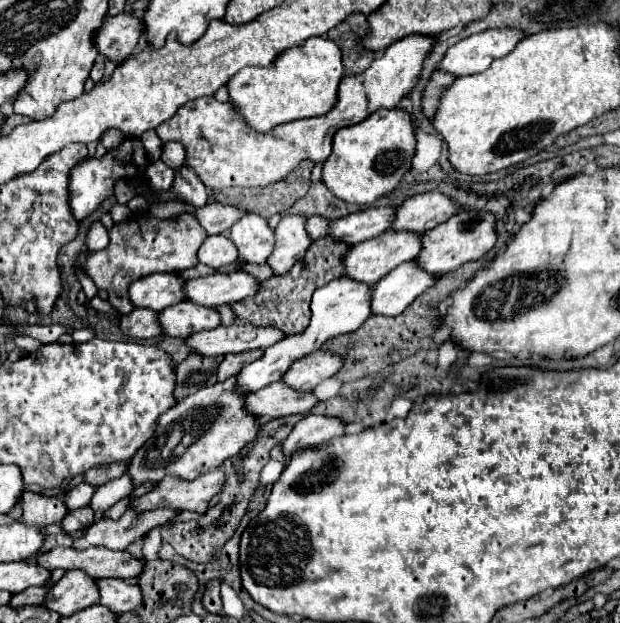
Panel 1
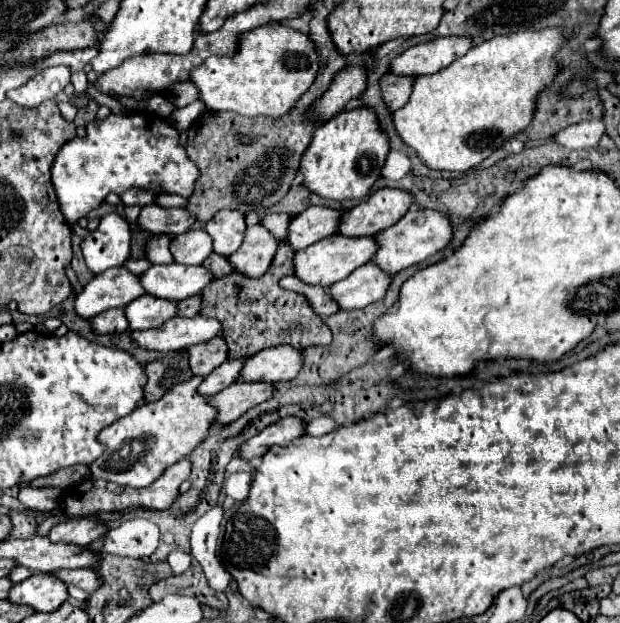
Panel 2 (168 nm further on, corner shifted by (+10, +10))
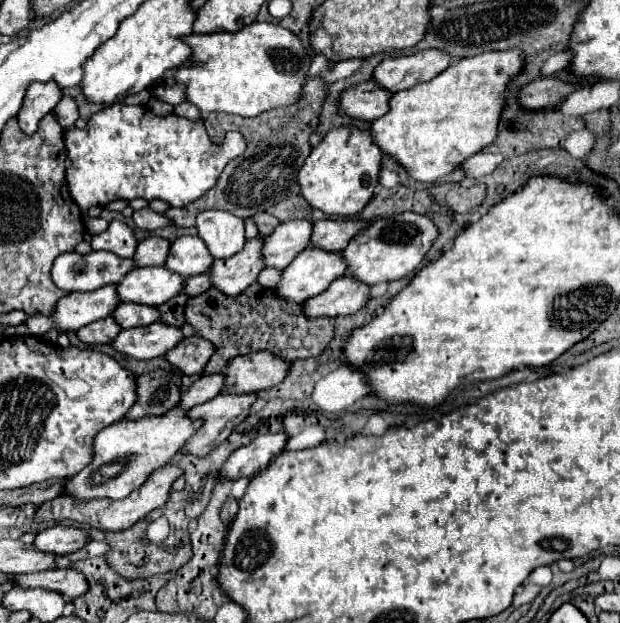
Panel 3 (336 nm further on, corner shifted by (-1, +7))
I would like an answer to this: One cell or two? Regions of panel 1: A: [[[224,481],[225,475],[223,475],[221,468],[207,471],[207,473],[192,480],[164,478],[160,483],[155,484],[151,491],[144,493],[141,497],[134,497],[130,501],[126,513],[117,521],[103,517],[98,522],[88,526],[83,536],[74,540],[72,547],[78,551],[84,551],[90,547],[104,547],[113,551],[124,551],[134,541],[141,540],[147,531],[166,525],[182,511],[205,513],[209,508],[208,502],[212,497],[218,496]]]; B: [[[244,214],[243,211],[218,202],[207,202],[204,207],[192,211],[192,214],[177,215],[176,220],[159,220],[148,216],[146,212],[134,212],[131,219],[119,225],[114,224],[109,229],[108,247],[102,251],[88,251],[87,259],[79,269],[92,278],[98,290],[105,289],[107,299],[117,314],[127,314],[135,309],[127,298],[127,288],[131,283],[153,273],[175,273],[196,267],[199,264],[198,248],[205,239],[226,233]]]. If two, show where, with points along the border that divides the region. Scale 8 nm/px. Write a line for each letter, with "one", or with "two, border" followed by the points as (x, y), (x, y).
A: two, border (129, 508), (131, 507), (138, 513), (159, 507), (168, 507), (179, 512)
B: two, border (190, 215), (199, 225), (208, 236)

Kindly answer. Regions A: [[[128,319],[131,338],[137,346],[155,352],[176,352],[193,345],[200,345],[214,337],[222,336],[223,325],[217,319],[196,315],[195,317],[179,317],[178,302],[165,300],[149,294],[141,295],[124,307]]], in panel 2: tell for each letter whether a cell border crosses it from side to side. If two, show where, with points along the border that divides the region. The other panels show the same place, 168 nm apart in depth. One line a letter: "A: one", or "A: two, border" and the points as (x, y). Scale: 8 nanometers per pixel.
A: two, border (175, 316), (169, 317), (163, 323), (152, 328), (131, 330)

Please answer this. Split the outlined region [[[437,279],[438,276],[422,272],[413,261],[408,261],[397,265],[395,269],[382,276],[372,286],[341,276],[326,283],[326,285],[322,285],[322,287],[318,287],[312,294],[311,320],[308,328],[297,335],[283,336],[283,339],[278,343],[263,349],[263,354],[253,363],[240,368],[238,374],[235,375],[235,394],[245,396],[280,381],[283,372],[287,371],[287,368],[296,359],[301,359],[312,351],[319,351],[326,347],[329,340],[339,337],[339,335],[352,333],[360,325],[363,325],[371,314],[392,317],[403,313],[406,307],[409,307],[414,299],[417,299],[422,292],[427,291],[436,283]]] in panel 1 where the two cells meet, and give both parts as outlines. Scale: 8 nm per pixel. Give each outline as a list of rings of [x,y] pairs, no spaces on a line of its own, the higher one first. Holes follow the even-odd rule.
[[[413,261],[397,265],[371,286],[371,314],[392,317],[403,313],[437,279],[438,276],[419,270]]]
[[[343,276],[318,287],[312,294],[311,320],[308,328],[302,333],[297,333],[297,335],[283,336],[283,339],[278,343],[263,349],[263,354],[253,363],[240,368],[238,374],[235,375],[235,394],[245,396],[280,381],[283,372],[287,371],[287,368],[296,359],[301,359],[312,351],[319,351],[326,347],[329,340],[339,337],[339,335],[352,333],[352,331],[358,329],[371,315],[370,302],[368,301],[370,296],[371,286],[355,282],[350,278],[343,278]]]

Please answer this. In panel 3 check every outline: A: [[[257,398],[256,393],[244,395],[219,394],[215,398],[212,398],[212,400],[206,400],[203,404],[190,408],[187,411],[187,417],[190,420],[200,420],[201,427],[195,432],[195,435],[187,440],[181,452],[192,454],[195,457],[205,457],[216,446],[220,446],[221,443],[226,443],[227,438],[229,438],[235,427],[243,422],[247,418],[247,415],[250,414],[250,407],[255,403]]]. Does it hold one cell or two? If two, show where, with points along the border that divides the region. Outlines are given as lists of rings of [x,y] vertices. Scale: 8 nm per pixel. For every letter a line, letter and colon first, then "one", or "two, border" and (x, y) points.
A: one

